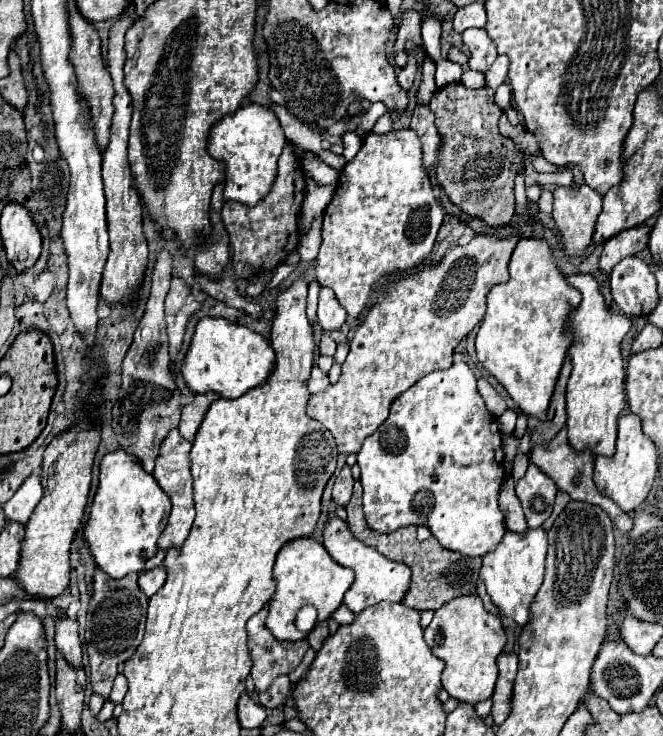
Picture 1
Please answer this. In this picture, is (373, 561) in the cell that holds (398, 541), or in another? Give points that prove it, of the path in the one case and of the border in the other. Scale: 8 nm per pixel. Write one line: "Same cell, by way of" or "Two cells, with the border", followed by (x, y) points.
Two cells, with the border (349, 530), (351, 530), (351, 534), (355, 535), (355, 538), (379, 551), (385, 558), (407, 564), (408, 569), (412, 570), (411, 582)

